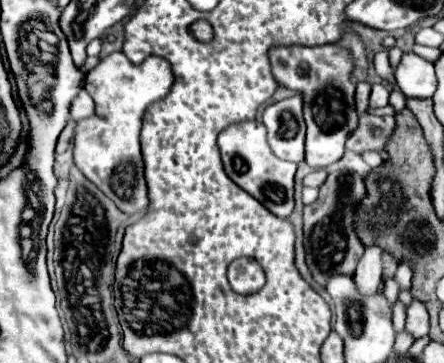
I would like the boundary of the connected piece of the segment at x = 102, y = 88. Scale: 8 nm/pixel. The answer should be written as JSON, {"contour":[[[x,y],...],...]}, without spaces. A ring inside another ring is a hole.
{"contour":[[[110,53],[102,57],[102,61],[86,73],[84,89],[90,93],[90,97],[96,103],[96,113],[88,119],[82,119],[76,127],[74,135],[74,165],[84,173],[88,181],[92,181],[100,191],[110,197],[120,211],[126,215],[134,215],[140,211],[146,211],[148,207],[148,193],[146,193],[146,181],[144,181],[144,163],[140,153],[140,127],[142,127],[142,115],[144,111],[154,103],[160,101],[164,95],[170,93],[174,85],[174,73],[170,63],[164,57],[146,57],[142,65],[132,65],[128,57],[120,53]]]}

